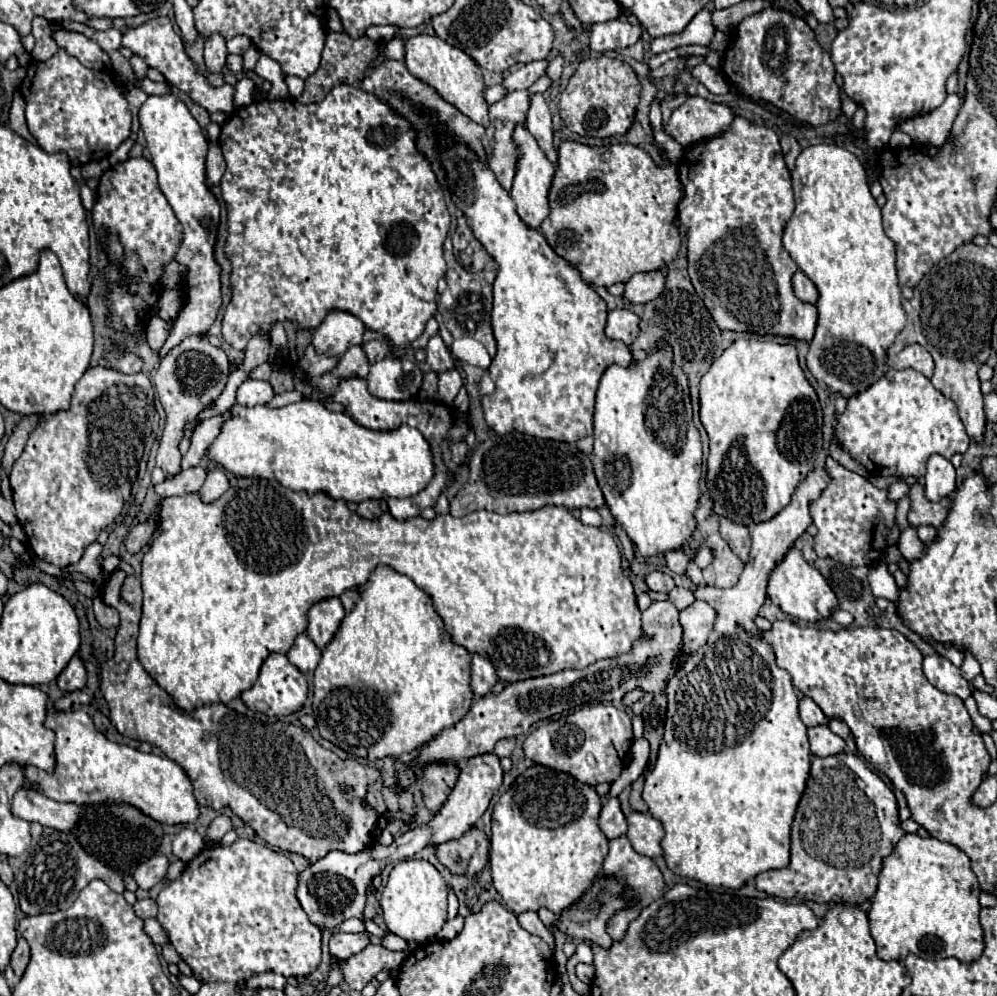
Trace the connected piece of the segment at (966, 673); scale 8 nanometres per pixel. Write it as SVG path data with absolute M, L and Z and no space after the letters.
M969 651L964 652L964 658L960 667L961 673L967 682L971 682L981 672L981 666Z

